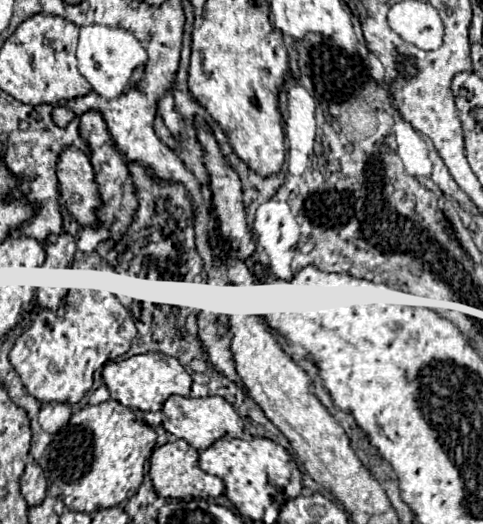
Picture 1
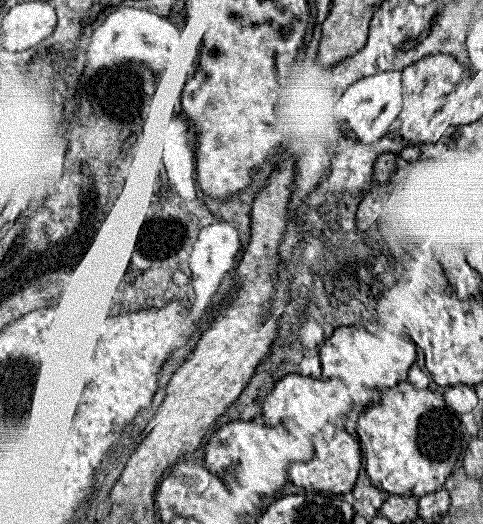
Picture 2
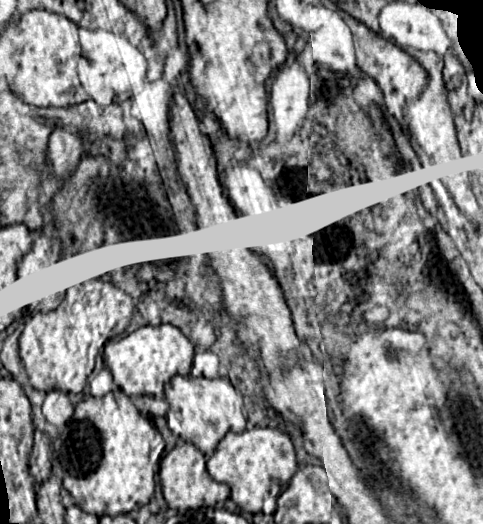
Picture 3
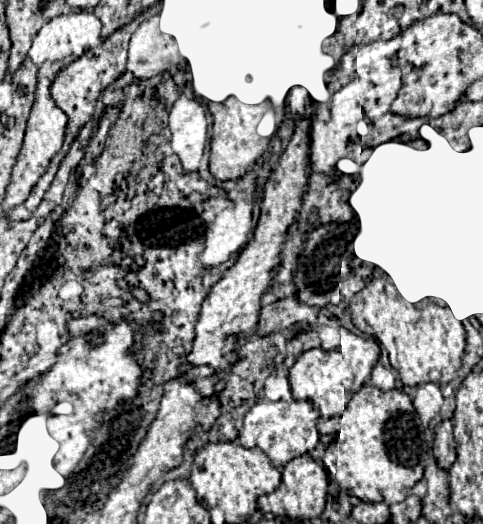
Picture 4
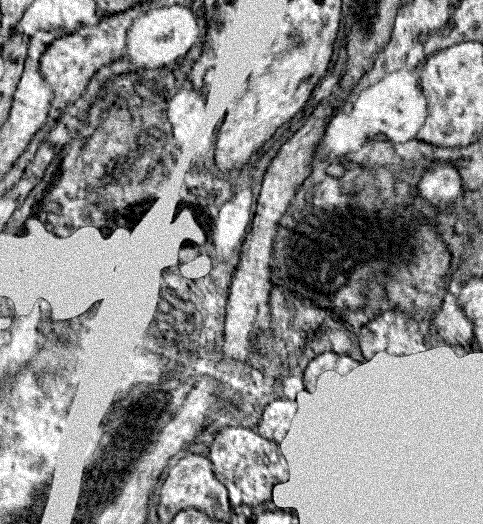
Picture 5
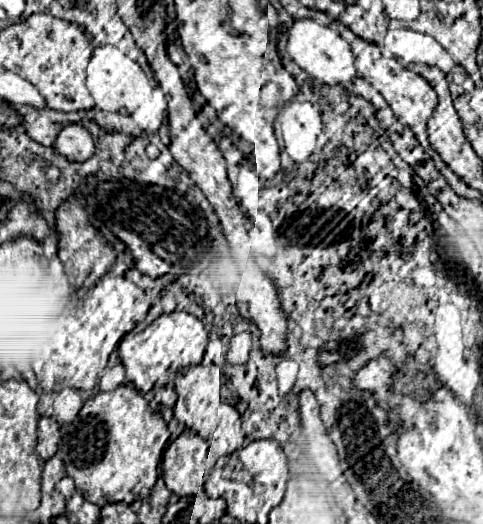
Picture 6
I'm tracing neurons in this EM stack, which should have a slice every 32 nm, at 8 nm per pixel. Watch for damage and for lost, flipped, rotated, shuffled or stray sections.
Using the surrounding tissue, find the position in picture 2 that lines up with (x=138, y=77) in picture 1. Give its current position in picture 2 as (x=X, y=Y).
(x=342, y=126)

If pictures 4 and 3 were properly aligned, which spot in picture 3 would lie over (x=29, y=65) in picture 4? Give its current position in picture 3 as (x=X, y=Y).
(x=449, y=54)

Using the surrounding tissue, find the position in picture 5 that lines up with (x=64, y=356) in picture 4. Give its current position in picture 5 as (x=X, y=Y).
(x=46, y=332)

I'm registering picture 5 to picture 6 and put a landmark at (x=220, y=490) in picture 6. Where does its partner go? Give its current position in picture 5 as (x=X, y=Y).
(x=280, y=476)

